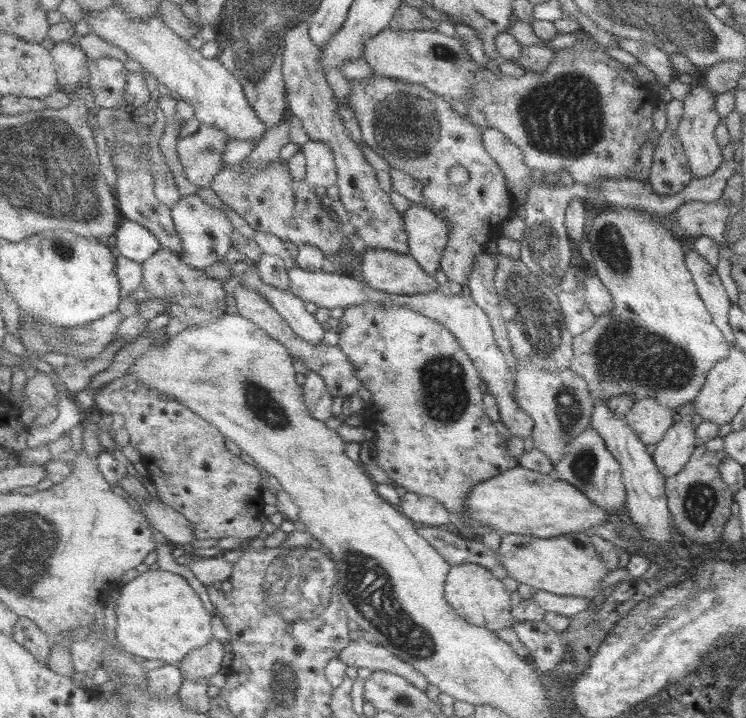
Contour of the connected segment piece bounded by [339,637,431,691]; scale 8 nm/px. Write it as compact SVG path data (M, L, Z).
M364 637L352 641L351 645L341 652L339 658L353 670L366 668L372 671L387 670L401 674L425 691L431 683L425 674L422 674L412 664L406 663L378 642L368 642Z

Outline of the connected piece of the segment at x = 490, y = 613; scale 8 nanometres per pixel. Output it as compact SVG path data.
M464 563L453 566L447 582L447 599L456 610L476 626L483 626L496 633L514 627L517 622L510 594L502 579L493 570L481 564Z

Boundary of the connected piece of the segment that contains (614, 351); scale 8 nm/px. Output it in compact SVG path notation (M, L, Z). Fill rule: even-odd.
M603 205L592 208L589 213L586 238L590 242L592 256L594 257L594 266L591 272L602 281L602 284L604 284L607 291L611 294L613 309L607 312L607 314L599 315L594 326L588 329L586 333L575 337L575 357L573 358L572 368L587 383L588 391L594 399L594 402L608 402L612 398L620 396L620 394L626 394L626 396L632 397L634 402L642 402L646 398L652 398L660 406L676 412L680 406L684 406L684 404L695 400L702 386L704 386L706 378L708 378L708 371L718 361L722 361L723 358L728 356L730 345L722 334L722 331L714 324L711 314L708 312L706 305L698 294L691 272L685 265L685 241L680 234L669 226L669 222L665 217L636 205Z

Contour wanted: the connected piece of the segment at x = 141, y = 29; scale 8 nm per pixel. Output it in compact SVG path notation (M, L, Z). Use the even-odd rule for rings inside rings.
M118 2L104 12L90 13L85 10L85 16L92 32L125 51L168 89L191 102L202 124L218 126L229 134L229 138L251 141L261 140L270 130L252 106L243 82L232 74L220 58L206 58L198 48L176 34L162 17L154 15L135 21Z

